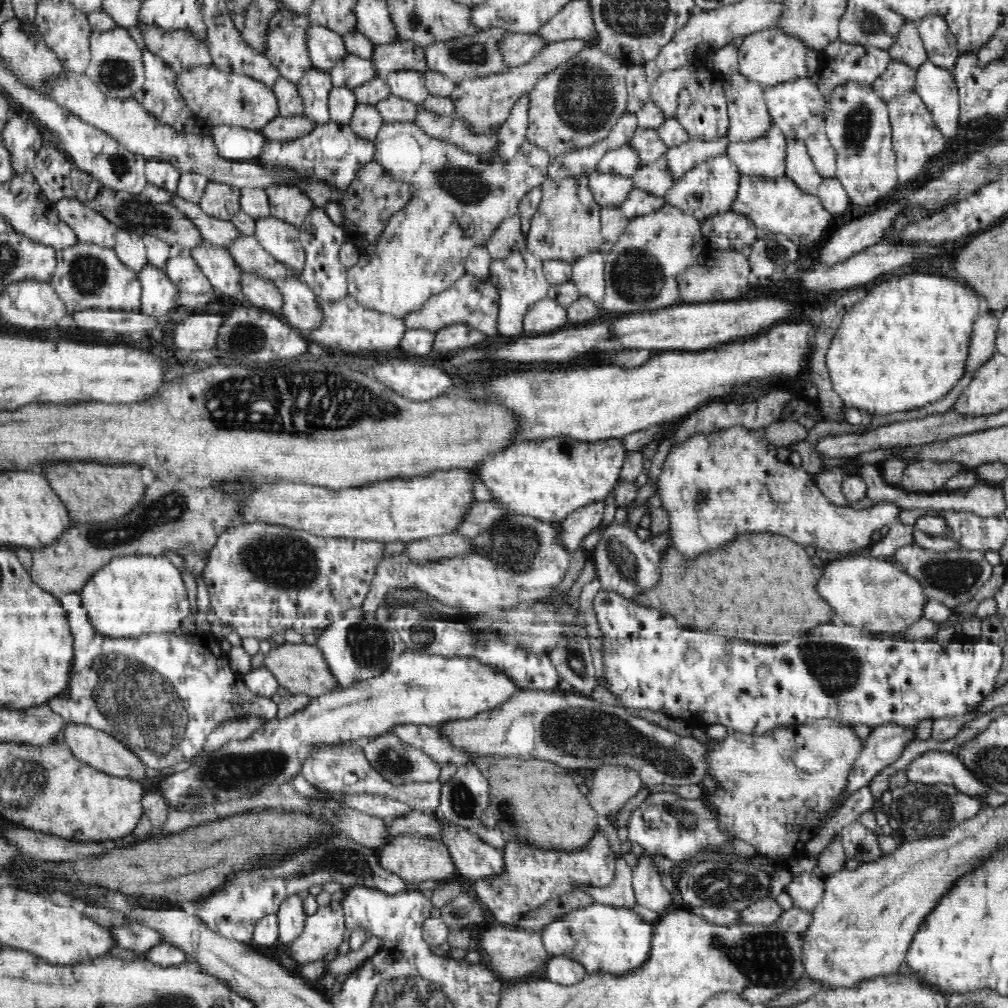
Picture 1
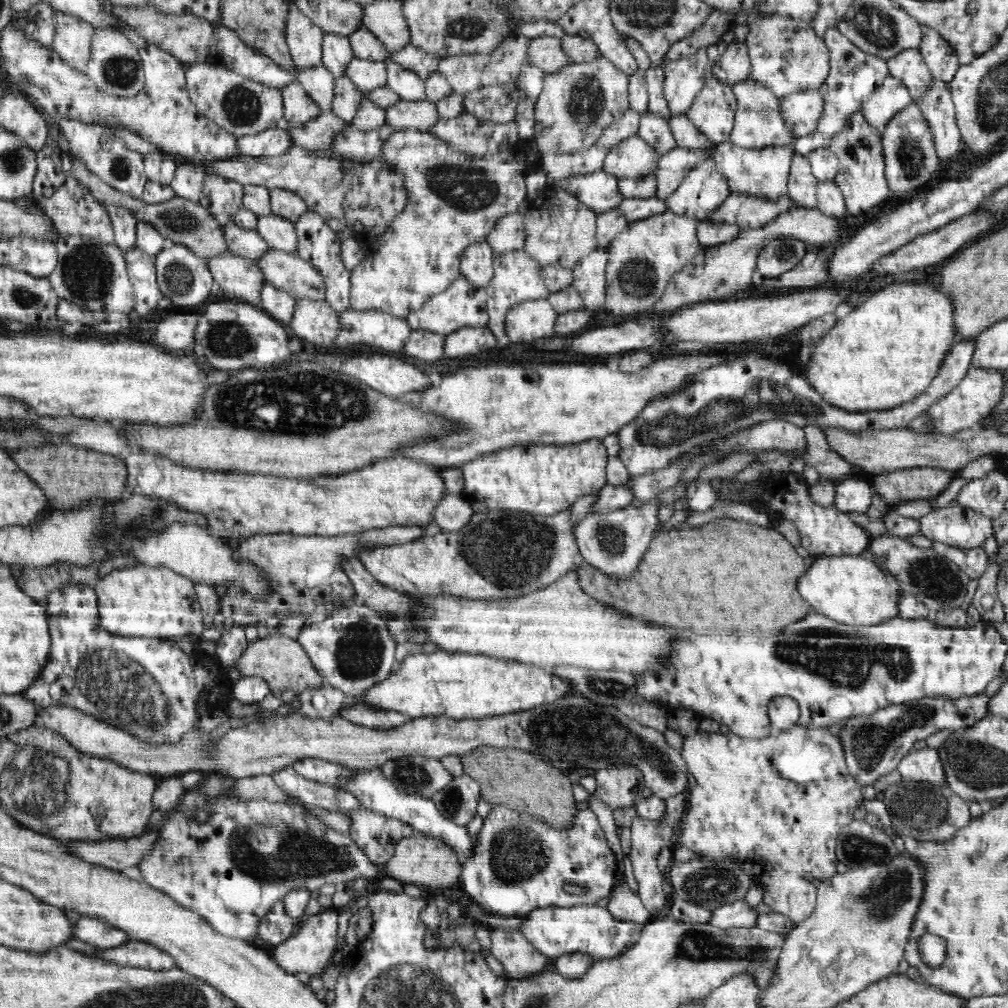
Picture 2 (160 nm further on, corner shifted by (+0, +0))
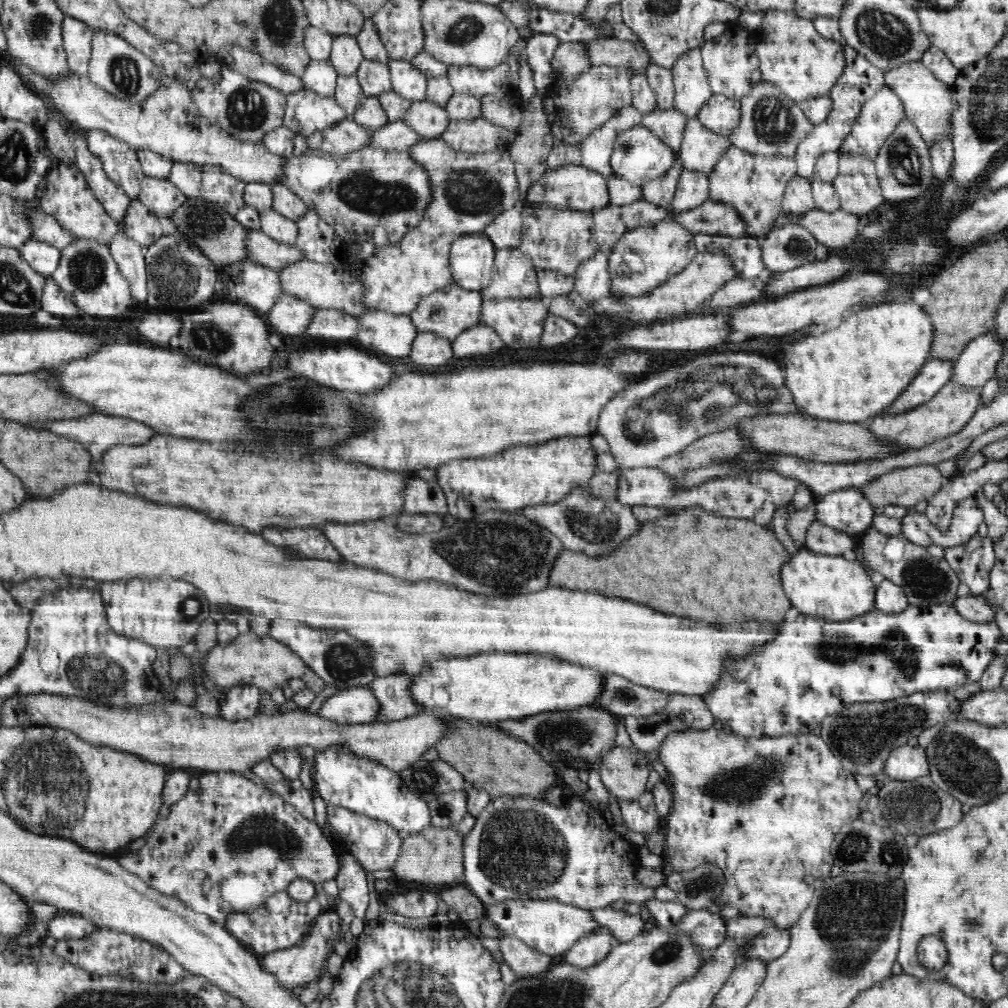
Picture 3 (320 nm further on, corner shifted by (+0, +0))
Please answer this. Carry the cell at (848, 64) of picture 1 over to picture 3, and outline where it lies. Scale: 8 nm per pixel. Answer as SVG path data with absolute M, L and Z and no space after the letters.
M818 17L813 21L817 31L827 39L832 39L844 47L844 72L840 78L836 78L836 84L830 88L829 96L832 98L832 110L828 118L820 124L814 125L814 130L806 135L806 138L797 146L794 159L797 164L797 175L808 177L810 181L814 180L814 166L817 158L822 154L839 150L841 142L850 134L852 125L856 120L862 105L864 105L878 90L885 85L885 71L875 67L863 54L854 50L842 36L839 29L838 19L830 17Z

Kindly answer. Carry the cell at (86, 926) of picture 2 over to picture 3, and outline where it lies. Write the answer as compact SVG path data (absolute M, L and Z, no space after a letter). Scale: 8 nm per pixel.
M60 909L56 918L49 922L47 934L57 941L79 939L88 936L95 928L94 922L86 921L78 913Z

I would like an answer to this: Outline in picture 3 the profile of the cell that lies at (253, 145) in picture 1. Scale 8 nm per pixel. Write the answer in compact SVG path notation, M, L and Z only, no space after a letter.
M284 124L267 132L266 136L259 142L266 147L266 151L281 157L298 156L309 149L306 144L306 137L290 130Z

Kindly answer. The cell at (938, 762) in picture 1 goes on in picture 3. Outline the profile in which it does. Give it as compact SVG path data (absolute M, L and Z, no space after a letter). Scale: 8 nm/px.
M920 745L896 747L886 757L883 766L886 767L884 773L898 781L909 782L930 774L928 756Z

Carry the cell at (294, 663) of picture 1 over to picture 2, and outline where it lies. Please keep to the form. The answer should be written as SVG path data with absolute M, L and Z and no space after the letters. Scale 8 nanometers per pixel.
M265 635L249 642L245 651L235 660L235 664L228 666L238 668L241 677L261 676L271 690L293 690L302 693L306 689L319 689L325 682L320 672L314 668L308 652L298 644L296 639L287 635Z

